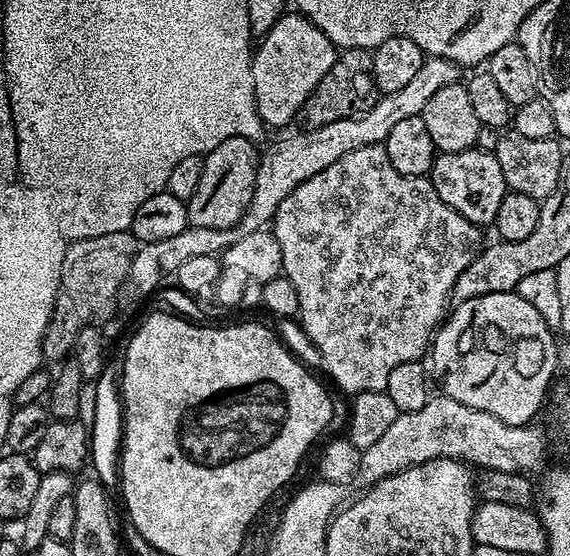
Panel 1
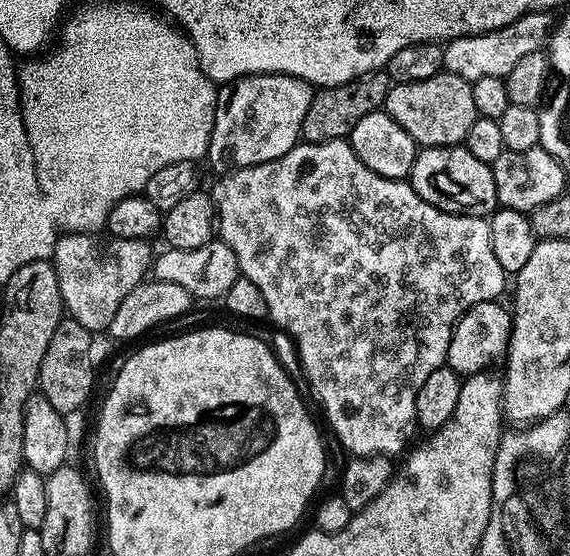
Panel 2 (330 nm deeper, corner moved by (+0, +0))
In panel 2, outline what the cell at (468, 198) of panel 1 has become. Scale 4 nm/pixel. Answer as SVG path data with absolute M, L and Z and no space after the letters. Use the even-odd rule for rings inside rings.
M459 144L421 147L414 158L410 183L423 200L430 202L430 206L438 206L438 210L487 218L498 207L491 164L474 158L468 148Z

